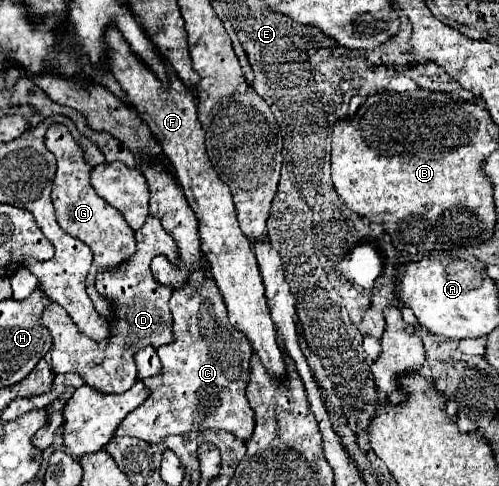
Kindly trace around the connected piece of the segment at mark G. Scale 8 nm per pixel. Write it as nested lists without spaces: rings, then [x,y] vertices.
[[[51,124],[47,134],[45,134],[45,146],[55,154],[57,158],[57,176],[53,180],[53,204],[55,204],[55,214],[57,214],[57,222],[59,226],[75,236],[77,240],[85,242],[91,252],[93,252],[93,264],[89,270],[89,298],[95,306],[95,310],[99,312],[101,318],[107,320],[107,324],[115,322],[115,304],[105,298],[103,294],[97,292],[95,288],[95,278],[99,272],[103,270],[115,270],[119,268],[127,258],[131,258],[137,250],[135,238],[133,238],[133,230],[131,226],[125,222],[123,214],[109,206],[91,186],[89,178],[91,178],[91,164],[85,160],[85,152],[83,148],[75,142],[75,138],[71,136],[71,132],[67,130],[65,124]]]

